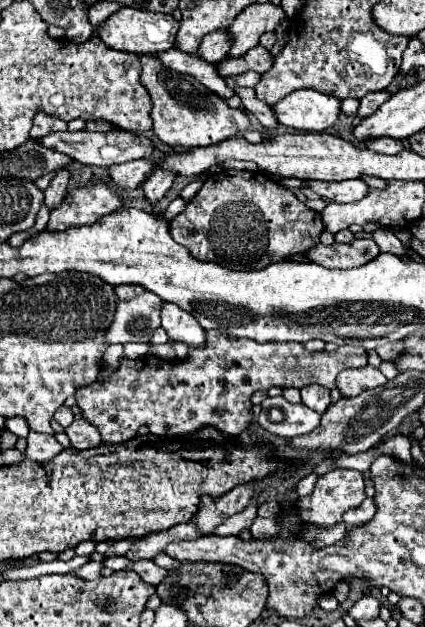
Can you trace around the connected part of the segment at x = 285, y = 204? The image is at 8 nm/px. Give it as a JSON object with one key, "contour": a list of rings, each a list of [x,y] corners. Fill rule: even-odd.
{"contour":[[[220,170],[206,178],[202,190],[186,204],[184,212],[170,222],[172,238],[186,246],[188,252],[204,262],[216,262],[230,270],[258,270],[276,260],[286,260],[288,254],[302,254],[304,248],[318,242],[324,230],[322,216],[300,202],[292,190],[274,182],[260,172],[248,170]],[[266,254],[284,254],[282,258],[268,258]]]}

